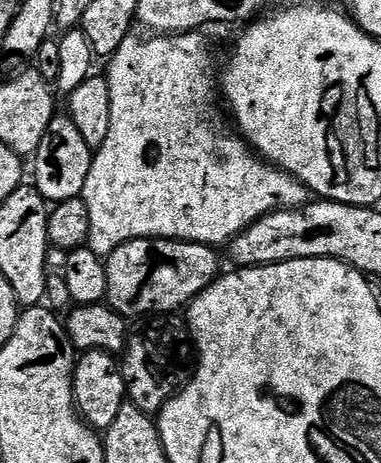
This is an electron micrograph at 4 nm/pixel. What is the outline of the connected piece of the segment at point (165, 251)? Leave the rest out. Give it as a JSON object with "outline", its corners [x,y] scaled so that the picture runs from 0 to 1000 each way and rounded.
{"outline":[[[367,512],[323,525],[276,564],[281,657],[331,689],[462,678],[570,605],[585,581],[570,546],[556,529],[444,521],[436,512]]]}

